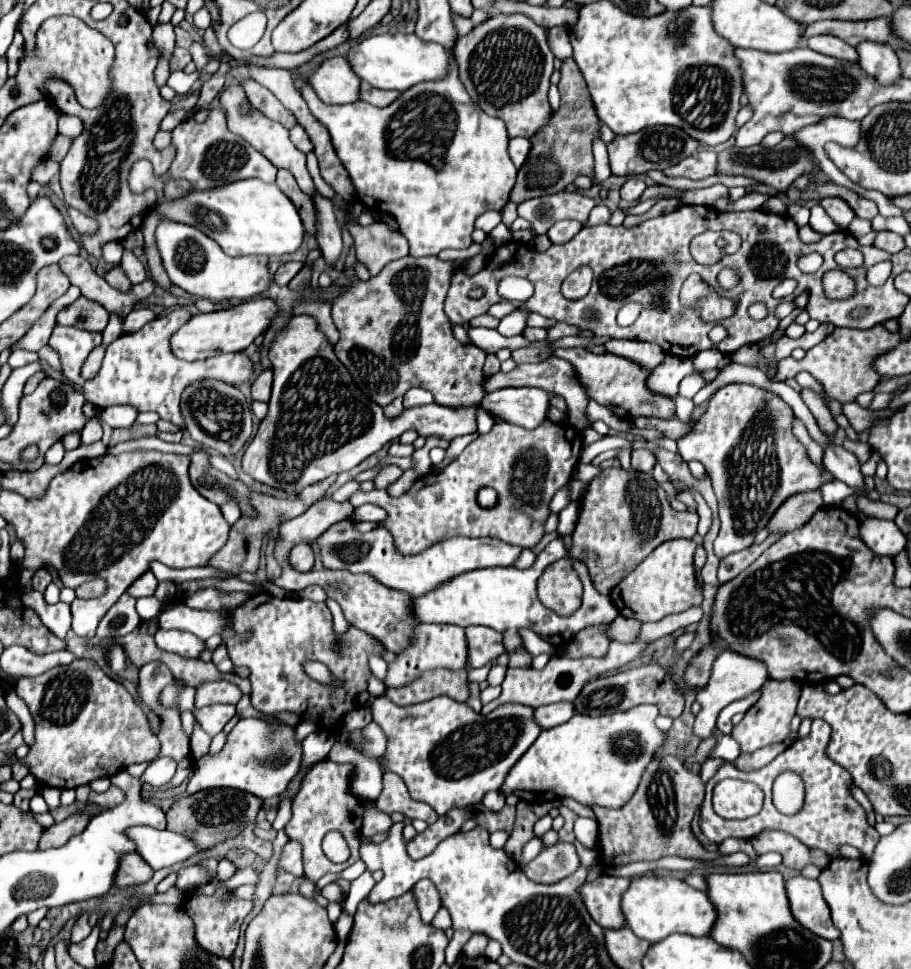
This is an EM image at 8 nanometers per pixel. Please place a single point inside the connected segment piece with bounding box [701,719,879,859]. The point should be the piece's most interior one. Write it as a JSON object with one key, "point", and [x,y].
{"point":[831,817]}

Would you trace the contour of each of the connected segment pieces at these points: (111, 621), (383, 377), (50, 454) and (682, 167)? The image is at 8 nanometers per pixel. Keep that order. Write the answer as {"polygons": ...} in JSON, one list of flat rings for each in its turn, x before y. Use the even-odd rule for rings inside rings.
{"polygons":[[[123,593,119,601,107,611,107,615,101,619,97,627,97,635,101,639,115,639,117,635,131,633,141,623,137,611,135,611,135,599,129,593]],[[403,257,385,265,369,281,351,277,349,289,337,297,333,303,333,321,341,333,335,345,335,355,349,369,355,383,369,395,375,403,387,405,395,397,401,397,411,387,421,387,433,393,435,403,449,407,465,407,479,403,485,395,483,391,483,363,487,353,473,345,461,343,451,333,451,323,445,317,443,301,449,289,453,263,441,261,437,257]],[[55,443,47,453,45,453,45,463,51,463,51,465,57,465,57,463,61,463,61,459,63,459,63,455,65,455,65,449,63,449,63,445,61,443]],[[699,151,685,161,665,169,663,173,669,177,689,177,689,179,705,179,709,175,715,175,717,169,717,155,713,151]]]}

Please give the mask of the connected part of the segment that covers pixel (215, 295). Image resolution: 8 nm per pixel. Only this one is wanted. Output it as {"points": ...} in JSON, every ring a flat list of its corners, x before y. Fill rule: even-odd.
{"points":[[161,221,155,231,155,241,161,255,161,263,171,283,181,287,189,295,201,299,205,297,211,301,251,301,263,295,273,283,273,277,269,273,269,257,229,257,213,239,209,239,195,227,179,225,173,221]]}

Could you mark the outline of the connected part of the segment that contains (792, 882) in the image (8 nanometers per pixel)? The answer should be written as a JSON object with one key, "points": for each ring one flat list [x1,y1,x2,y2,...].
{"points":[[803,875,791,877,785,881,789,909,793,911,793,919,815,933,817,937,835,941,839,939,839,929,833,927,829,905,823,899,821,887,815,879,807,879]]}

